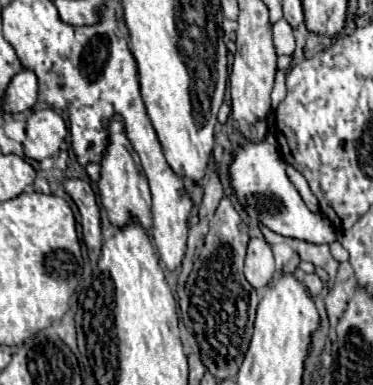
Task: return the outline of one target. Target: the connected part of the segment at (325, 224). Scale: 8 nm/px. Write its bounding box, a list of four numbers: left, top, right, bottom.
[229,133,335,245]

